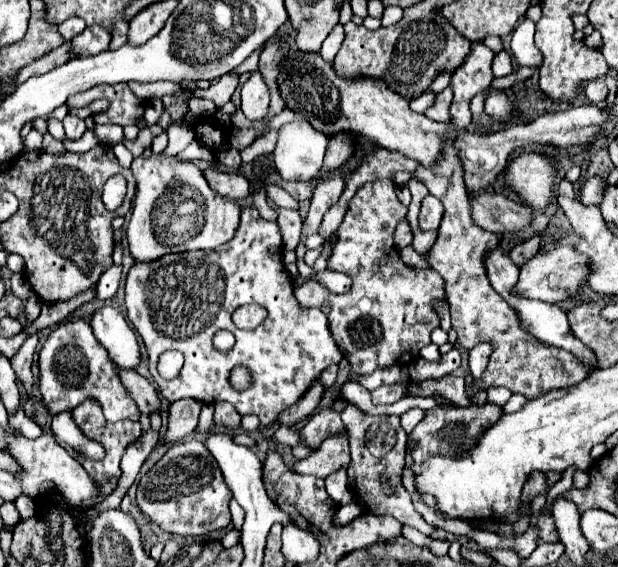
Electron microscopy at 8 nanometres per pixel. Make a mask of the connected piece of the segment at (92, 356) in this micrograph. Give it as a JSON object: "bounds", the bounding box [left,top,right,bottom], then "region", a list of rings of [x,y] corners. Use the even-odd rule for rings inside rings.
{"bounds":[40,320,140,420],"region":[[[70,320],[60,324],[44,342],[44,350],[40,352],[40,396],[48,406],[50,414],[58,414],[64,410],[76,408],[76,404],[84,402],[86,398],[100,400],[104,408],[104,416],[108,420],[138,420],[140,410],[136,402],[126,394],[124,386],[120,384],[106,348],[96,340],[92,328],[86,320]]]}

